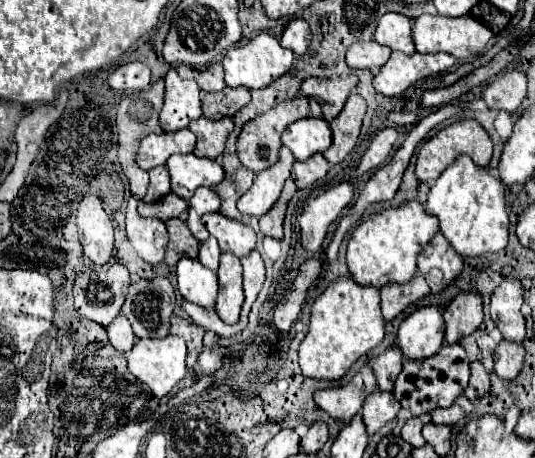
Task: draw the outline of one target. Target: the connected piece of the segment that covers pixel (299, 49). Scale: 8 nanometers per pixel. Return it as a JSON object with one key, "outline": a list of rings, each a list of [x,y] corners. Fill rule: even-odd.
{"outline":[[[292,19],[280,39],[280,45],[290,49],[294,55],[304,55],[306,47],[310,43],[310,27],[304,19]]]}

